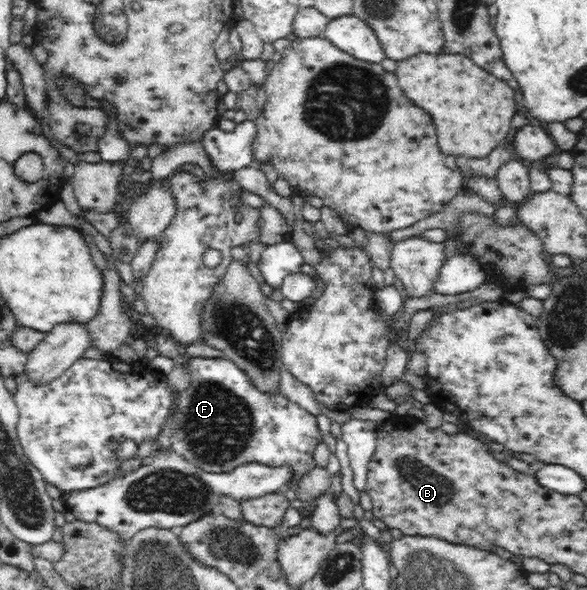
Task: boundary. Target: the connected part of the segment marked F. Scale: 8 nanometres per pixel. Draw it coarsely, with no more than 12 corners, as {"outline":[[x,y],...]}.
{"outline":[[192,357],[170,444],[206,472],[316,466],[316,417]]}

